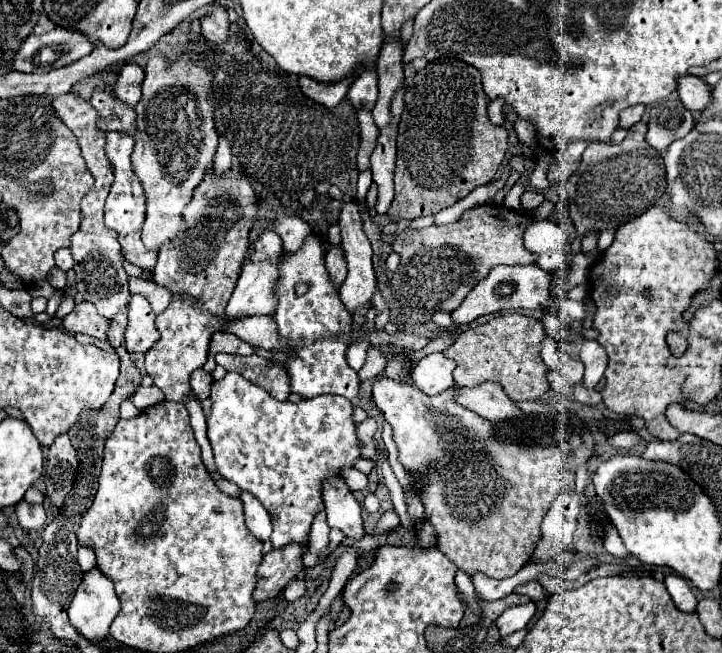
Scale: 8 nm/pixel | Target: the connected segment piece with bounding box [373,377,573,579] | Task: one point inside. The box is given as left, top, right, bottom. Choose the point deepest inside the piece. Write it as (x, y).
(486, 500)

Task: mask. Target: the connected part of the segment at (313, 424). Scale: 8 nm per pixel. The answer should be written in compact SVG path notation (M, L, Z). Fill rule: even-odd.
M227 373L221 381L213 381L209 399L211 415L207 419L207 437L215 453L217 471L263 503L271 515L271 543L275 549L289 543L305 543L315 513L325 507L321 499L321 481L329 475L339 475L341 467L353 467L353 461L359 459L351 401L339 395L319 395L299 403L275 401L265 389L253 385L239 373Z

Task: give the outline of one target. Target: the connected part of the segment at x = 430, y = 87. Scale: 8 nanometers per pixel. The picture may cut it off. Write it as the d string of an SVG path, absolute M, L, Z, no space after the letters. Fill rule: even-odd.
M435 59L423 71L415 73L405 93L405 111L397 133L395 199L387 211L389 221L435 215L467 197L475 187L487 185L497 177L507 153L507 131L489 123L487 103L479 71L459 59Z

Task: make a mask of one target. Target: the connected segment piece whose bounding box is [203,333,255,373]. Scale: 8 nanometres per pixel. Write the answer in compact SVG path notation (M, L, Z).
M215 333L213 341L211 341L211 349L209 349L209 359L203 365L203 369L207 373L211 373L215 369L215 365L217 365L215 363L215 355L221 353L221 351L223 353L235 353L235 355L253 355L255 353L253 345L245 343L237 335L233 335L233 333Z

